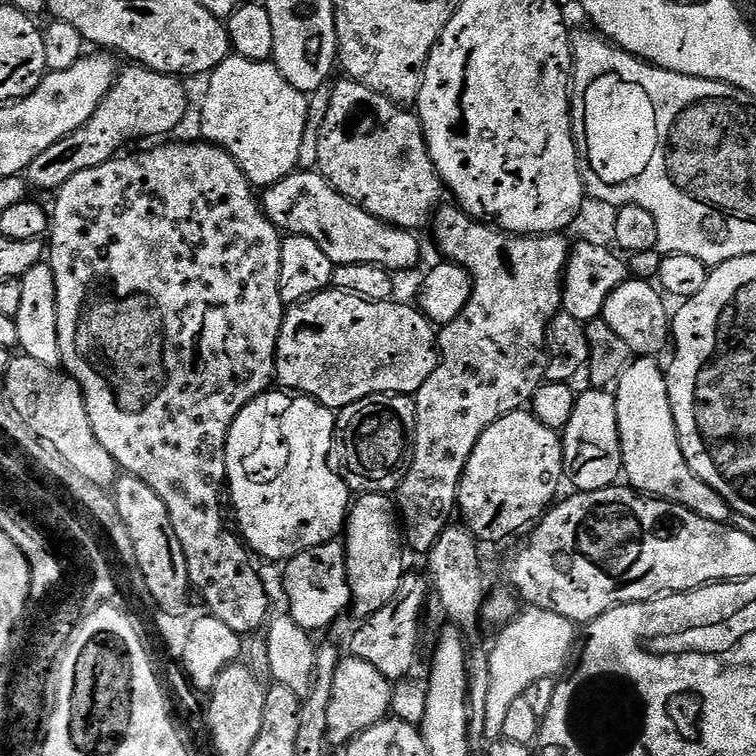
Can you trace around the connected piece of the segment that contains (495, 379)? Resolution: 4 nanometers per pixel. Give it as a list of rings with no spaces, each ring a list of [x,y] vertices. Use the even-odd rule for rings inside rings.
[[[452,202],[441,203],[440,207],[436,209],[434,219],[430,225],[430,232],[436,235],[436,244],[440,247],[441,254],[444,255],[441,257],[445,261],[462,266],[470,274],[472,297],[470,302],[466,302],[462,314],[458,314],[458,318],[454,318],[454,322],[443,325],[439,329],[440,364],[434,370],[434,374],[430,374],[430,378],[426,378],[426,382],[422,382],[422,386],[414,394],[416,401],[416,441],[410,453],[412,465],[406,474],[406,478],[400,480],[400,487],[395,489],[394,492],[394,500],[398,505],[399,523],[402,525],[403,539],[409,549],[412,547],[414,551],[421,552],[421,554],[431,552],[438,542],[438,538],[442,538],[444,531],[453,523],[452,515],[454,517],[457,515],[462,474],[466,470],[466,462],[470,462],[470,454],[474,454],[474,446],[478,442],[478,438],[482,438],[485,430],[494,422],[498,422],[498,418],[502,418],[511,412],[519,412],[525,406],[531,405],[534,394],[540,389],[540,385],[545,383],[548,375],[548,327],[557,312],[561,311],[562,308],[564,268],[568,264],[568,253],[570,251],[570,240],[567,240],[567,235],[558,232],[547,232],[545,236],[519,236],[513,232],[503,232],[500,228],[485,224],[482,220],[475,220],[463,208]]]

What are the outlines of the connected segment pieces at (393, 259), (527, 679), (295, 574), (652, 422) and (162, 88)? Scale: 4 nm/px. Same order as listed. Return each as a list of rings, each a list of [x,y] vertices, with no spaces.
[[[292,171],[263,194],[265,194],[262,196],[264,212],[270,218],[273,226],[279,228],[281,233],[305,236],[318,242],[318,246],[322,246],[322,250],[326,250],[326,258],[330,258],[333,265],[377,264],[387,268],[393,274],[399,274],[399,272],[406,271],[407,268],[414,267],[420,260],[420,240],[416,237],[419,235],[415,231],[383,224],[378,218],[374,218],[366,210],[359,208],[355,202],[344,197],[325,176],[320,175],[319,171]]]
[[[534,607],[524,611],[505,627],[509,628],[497,638],[492,652],[487,653],[490,662],[490,694],[486,698],[486,737],[489,741],[501,739],[502,725],[509,707],[516,699],[522,698],[526,690],[530,690],[530,686],[538,682],[538,678],[561,675],[560,671],[576,640],[577,625],[562,618],[562,614]]]
[[[339,539],[319,544],[302,554],[293,556],[284,564],[288,603],[287,615],[307,632],[319,634],[328,628],[340,615],[349,611],[352,603],[351,586],[348,581],[347,554]]]
[[[656,358],[633,359],[614,388],[623,475],[626,480],[628,476],[627,483],[643,495],[681,504],[711,520],[731,521],[734,513],[727,502],[690,470],[682,454],[668,397],[668,378],[665,369],[660,369],[660,362]]]
[[[143,66],[128,67],[132,68],[126,69],[125,72],[123,69],[117,75],[115,86],[106,94],[106,98],[102,98],[98,110],[94,110],[94,114],[90,118],[90,122],[86,122],[86,126],[82,126],[78,130],[74,130],[74,134],[54,142],[54,146],[50,146],[50,150],[42,150],[42,154],[38,154],[38,158],[34,158],[34,162],[30,162],[30,166],[26,170],[26,180],[33,189],[36,187],[58,190],[66,182],[70,182],[70,178],[74,178],[74,174],[79,174],[81,170],[90,170],[90,166],[102,166],[102,162],[116,159],[118,153],[123,149],[120,147],[127,140],[144,140],[147,136],[171,137],[168,135],[187,118],[188,92],[184,89],[185,81],[181,77],[167,76]]]

